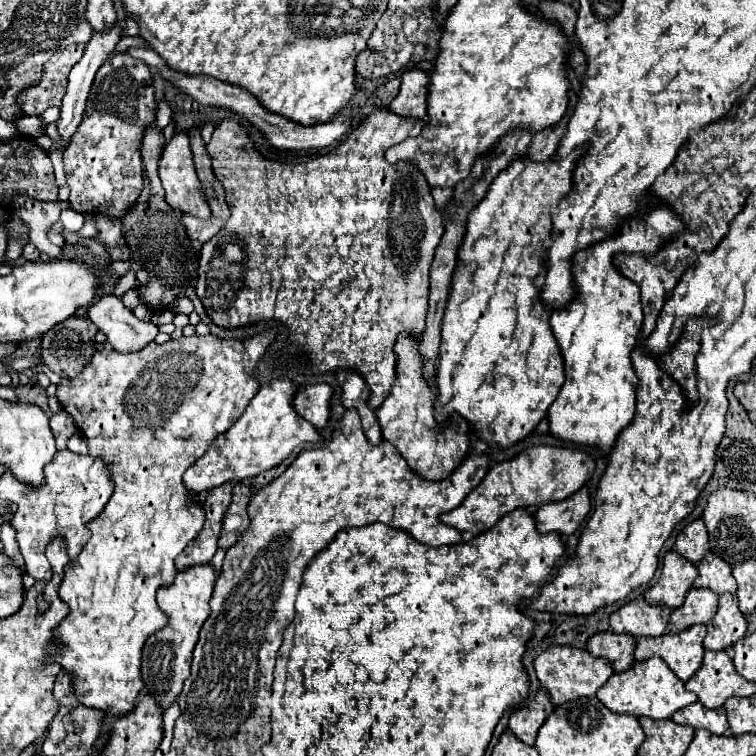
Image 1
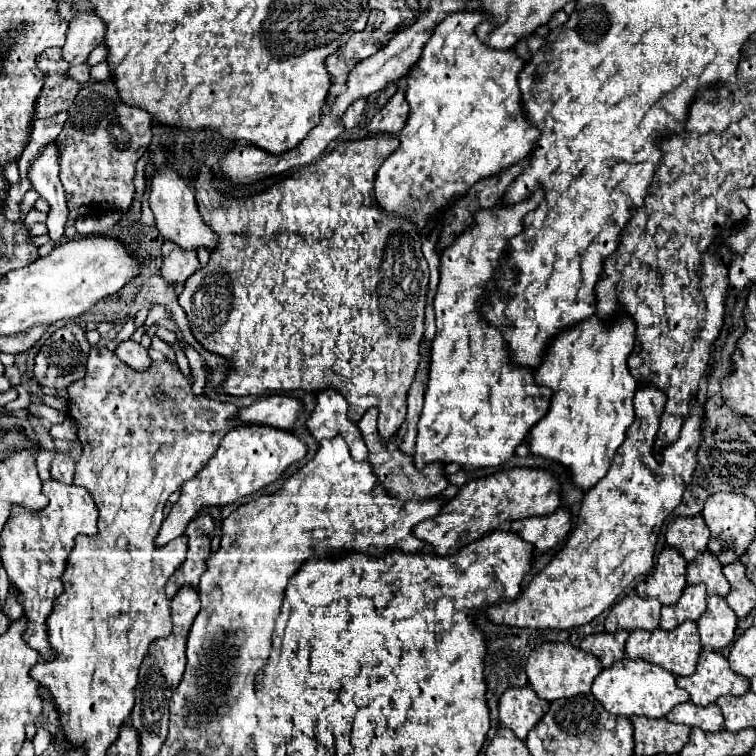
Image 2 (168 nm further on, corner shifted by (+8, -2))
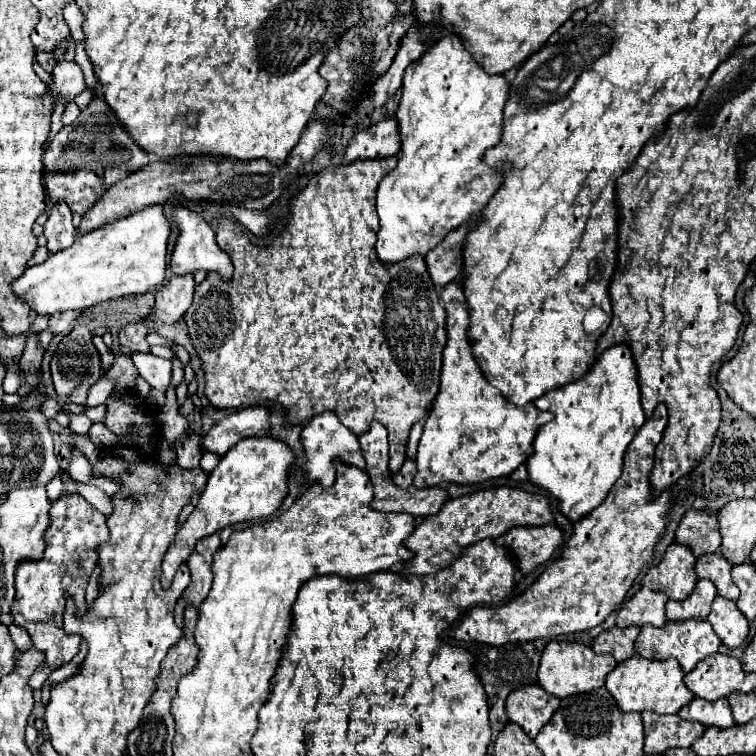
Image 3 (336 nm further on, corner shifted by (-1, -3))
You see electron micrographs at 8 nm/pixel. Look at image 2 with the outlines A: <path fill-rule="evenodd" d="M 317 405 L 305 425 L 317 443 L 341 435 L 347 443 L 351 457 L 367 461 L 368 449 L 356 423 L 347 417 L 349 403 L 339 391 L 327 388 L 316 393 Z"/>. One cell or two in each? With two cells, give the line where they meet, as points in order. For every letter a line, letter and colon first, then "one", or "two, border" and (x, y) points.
A: one

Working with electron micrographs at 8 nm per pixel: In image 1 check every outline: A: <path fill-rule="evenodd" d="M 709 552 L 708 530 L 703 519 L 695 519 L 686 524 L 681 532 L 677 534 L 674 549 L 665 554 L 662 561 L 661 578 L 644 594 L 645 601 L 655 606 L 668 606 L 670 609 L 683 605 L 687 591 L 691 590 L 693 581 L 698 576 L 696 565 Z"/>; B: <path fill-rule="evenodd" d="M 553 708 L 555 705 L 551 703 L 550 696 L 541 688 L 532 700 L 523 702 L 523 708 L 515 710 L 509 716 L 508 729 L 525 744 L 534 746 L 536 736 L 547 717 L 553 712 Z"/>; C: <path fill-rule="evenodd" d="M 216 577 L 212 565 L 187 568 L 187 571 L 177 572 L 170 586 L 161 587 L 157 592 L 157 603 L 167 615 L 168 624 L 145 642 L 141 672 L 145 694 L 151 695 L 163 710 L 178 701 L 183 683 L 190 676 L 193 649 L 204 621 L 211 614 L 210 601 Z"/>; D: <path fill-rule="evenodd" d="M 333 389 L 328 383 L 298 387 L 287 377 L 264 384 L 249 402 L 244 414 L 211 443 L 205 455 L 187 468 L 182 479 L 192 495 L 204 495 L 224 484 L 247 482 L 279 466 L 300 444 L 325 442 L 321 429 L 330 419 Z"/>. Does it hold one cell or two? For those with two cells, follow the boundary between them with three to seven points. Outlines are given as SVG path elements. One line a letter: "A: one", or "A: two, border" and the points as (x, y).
A: two, border (674, 549), (685, 557), (695, 565)
B: one
C: one
D: two, border (298, 387), (291, 396), (291, 406), (314, 427), (320, 430)

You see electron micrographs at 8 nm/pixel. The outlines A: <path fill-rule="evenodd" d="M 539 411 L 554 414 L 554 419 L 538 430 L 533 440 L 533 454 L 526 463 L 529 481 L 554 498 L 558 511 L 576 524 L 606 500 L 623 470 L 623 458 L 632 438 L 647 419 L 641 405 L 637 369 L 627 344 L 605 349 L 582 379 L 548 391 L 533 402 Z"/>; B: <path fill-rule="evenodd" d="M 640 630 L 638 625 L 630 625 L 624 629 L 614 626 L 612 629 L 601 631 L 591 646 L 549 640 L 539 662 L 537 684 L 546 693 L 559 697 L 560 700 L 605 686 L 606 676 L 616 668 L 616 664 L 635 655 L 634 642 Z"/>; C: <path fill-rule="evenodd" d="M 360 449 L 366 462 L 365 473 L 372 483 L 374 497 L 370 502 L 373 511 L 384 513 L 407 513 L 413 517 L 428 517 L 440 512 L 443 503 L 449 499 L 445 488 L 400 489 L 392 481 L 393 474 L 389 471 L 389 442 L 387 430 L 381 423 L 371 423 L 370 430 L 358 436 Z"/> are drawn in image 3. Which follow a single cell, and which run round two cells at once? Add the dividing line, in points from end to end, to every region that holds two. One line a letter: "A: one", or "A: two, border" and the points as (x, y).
A: one
B: two, border (591, 646), (596, 652), (609, 654), (617, 662)
C: one

